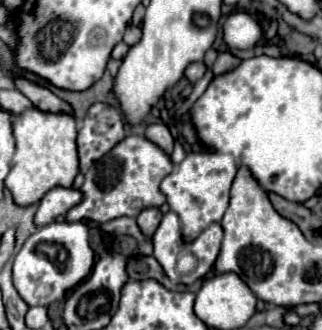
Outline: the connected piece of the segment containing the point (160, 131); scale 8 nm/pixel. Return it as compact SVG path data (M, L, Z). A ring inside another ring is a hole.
M150 124L146 128L146 134L144 134L150 142L154 142L156 146L160 146L166 154L172 154L172 146L174 146L174 138L168 130L166 124Z

